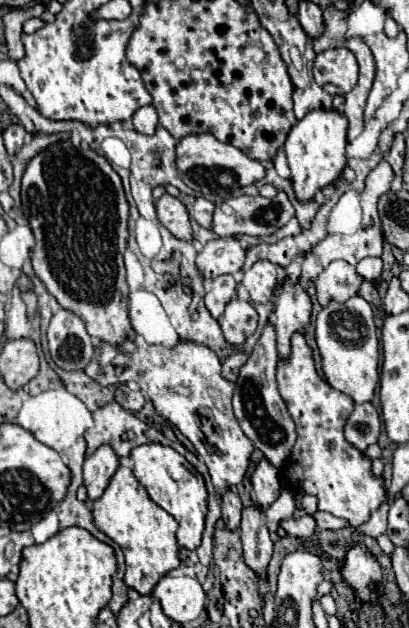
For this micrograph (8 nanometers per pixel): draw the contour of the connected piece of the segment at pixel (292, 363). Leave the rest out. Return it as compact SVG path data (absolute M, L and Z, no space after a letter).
M303 333L291 337L289 359L277 361L277 383L297 431L295 447L279 471L281 483L295 493L303 491L305 495L315 495L319 511L343 517L353 527L367 523L371 513L387 501L385 479L373 475L367 453L345 439L343 427L355 403L349 395L333 389L323 377L319 377L313 351Z

